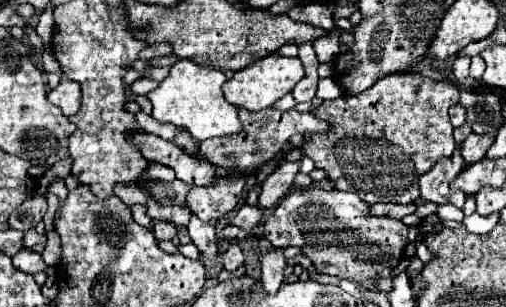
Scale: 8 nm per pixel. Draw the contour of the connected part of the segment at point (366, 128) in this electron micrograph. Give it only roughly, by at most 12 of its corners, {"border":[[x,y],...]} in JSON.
{"border":[[391,74],[325,100],[299,150],[337,190],[413,204],[459,90]]}

